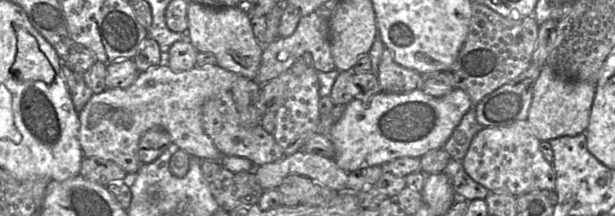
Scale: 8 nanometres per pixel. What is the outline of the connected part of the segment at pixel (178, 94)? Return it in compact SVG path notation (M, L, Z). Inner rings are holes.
M166 62L138 74L136 80L127 88L106 88L93 94L84 108L78 113L80 120L79 142L84 157L98 157L110 160L121 167L128 176L134 176L142 163L138 158L139 141L144 132L155 126L164 128L171 138L171 144L188 153L190 157L219 162L222 155L205 133L202 125L202 107L214 96L230 91L239 75L217 65L193 67L181 72L173 71Z

